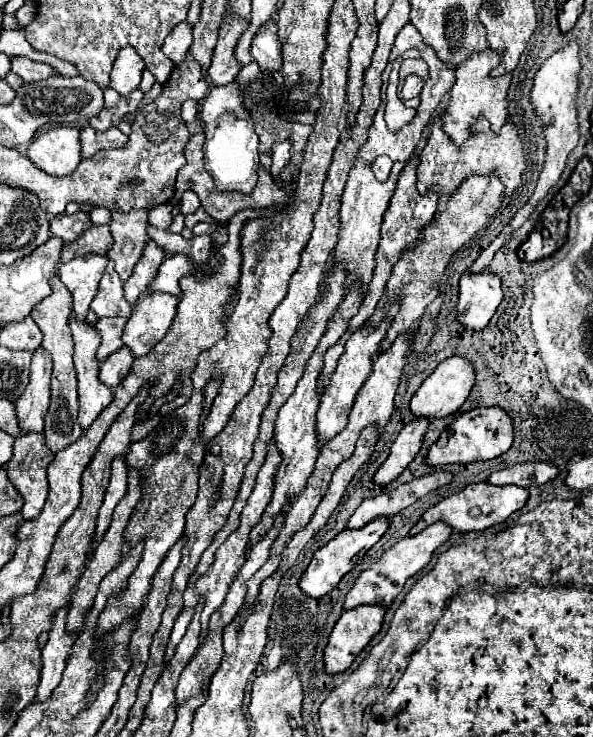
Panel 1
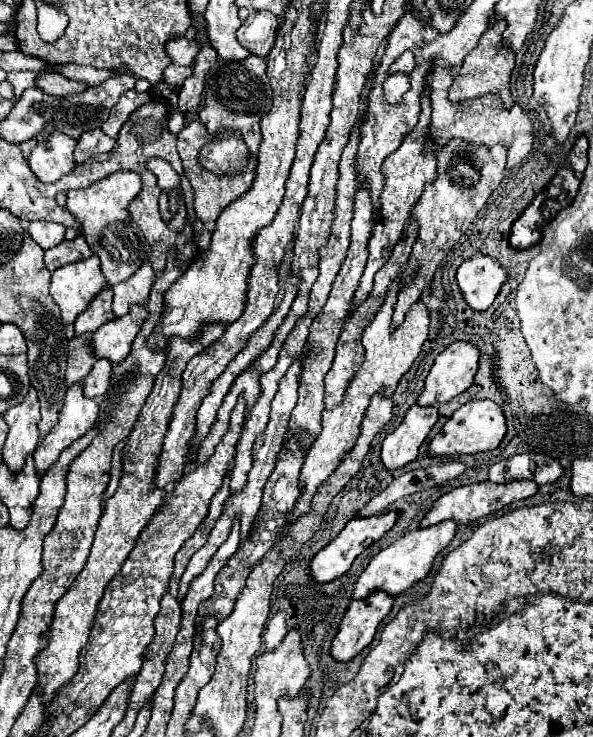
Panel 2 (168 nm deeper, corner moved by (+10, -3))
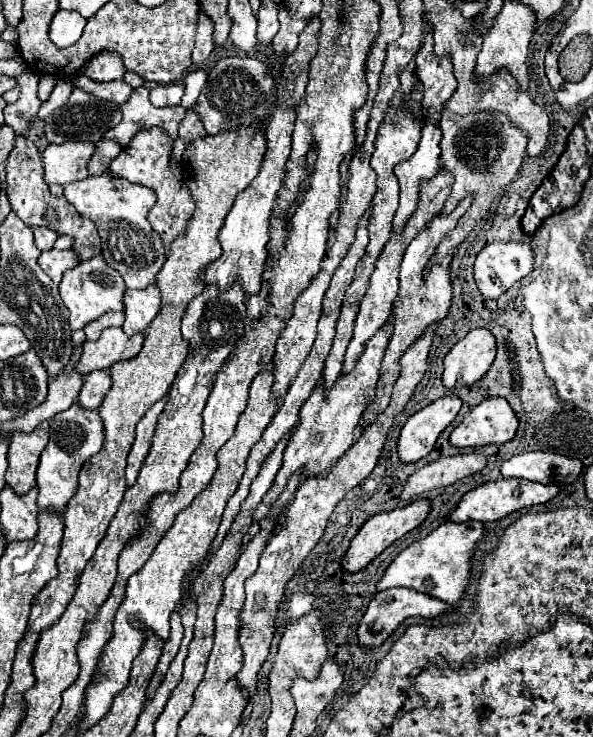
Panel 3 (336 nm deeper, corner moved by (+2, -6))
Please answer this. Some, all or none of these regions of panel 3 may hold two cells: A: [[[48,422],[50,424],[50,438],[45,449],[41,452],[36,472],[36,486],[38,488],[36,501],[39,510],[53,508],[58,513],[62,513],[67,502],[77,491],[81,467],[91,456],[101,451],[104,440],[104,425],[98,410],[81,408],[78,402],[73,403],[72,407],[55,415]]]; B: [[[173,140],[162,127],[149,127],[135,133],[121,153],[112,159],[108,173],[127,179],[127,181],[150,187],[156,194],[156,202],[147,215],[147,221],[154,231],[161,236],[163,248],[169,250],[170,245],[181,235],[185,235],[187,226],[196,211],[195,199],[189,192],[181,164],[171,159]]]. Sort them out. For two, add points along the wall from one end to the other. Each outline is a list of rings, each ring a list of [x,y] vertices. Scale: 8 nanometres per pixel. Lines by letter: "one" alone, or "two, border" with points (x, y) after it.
A: one
B: one

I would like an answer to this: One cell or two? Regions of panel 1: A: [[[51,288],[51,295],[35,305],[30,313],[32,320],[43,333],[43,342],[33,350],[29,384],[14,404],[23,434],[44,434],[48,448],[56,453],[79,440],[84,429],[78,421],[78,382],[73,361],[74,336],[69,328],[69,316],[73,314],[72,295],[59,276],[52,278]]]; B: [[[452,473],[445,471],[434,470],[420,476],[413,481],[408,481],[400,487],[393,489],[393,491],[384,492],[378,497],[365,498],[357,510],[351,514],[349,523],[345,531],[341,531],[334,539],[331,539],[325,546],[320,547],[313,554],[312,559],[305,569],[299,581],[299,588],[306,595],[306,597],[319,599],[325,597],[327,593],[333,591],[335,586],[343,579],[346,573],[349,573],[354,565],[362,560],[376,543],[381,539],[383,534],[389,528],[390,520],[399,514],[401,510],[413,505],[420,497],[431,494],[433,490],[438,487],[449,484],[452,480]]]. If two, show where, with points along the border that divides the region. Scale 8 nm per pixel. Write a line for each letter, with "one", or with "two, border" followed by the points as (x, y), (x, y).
A: two, border (41, 346), (51, 355), (52, 365), (49, 406), (43, 417), (43, 433)
B: two, border (389, 520), (383, 516), (378, 516), (362, 527), (346, 529)

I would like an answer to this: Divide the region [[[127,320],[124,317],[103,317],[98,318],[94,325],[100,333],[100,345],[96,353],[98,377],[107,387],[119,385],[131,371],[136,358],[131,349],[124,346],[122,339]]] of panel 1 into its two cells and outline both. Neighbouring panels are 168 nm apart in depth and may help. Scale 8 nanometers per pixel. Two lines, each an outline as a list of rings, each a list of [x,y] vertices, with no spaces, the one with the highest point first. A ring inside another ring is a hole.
[[[103,317],[98,318],[94,325],[100,333],[100,345],[97,349],[97,362],[103,362],[107,356],[112,355],[120,347],[124,347],[123,330],[128,318],[124,317]]]
[[[120,347],[112,355],[107,356],[106,360],[98,364],[99,380],[107,387],[114,388],[119,385],[131,371],[135,358],[130,348]]]

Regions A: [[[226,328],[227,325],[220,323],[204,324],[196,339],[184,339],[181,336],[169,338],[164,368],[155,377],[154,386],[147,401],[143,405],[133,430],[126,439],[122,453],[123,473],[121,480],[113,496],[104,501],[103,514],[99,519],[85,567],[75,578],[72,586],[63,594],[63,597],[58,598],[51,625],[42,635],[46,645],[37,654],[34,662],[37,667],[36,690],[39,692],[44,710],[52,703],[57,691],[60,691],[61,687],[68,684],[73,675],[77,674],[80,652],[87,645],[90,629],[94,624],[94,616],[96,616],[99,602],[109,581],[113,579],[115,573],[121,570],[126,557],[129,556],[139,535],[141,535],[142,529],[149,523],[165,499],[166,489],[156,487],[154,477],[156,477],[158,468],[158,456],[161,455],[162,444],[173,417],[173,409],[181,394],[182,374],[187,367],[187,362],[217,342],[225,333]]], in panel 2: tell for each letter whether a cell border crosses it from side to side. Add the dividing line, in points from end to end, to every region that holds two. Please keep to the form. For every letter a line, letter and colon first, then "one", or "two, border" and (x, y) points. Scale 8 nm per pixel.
A: one

